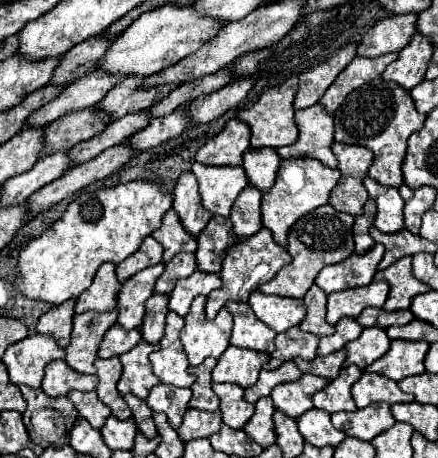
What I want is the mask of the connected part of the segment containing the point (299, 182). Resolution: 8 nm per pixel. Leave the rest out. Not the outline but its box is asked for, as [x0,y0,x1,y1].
[262,157,340,247]

